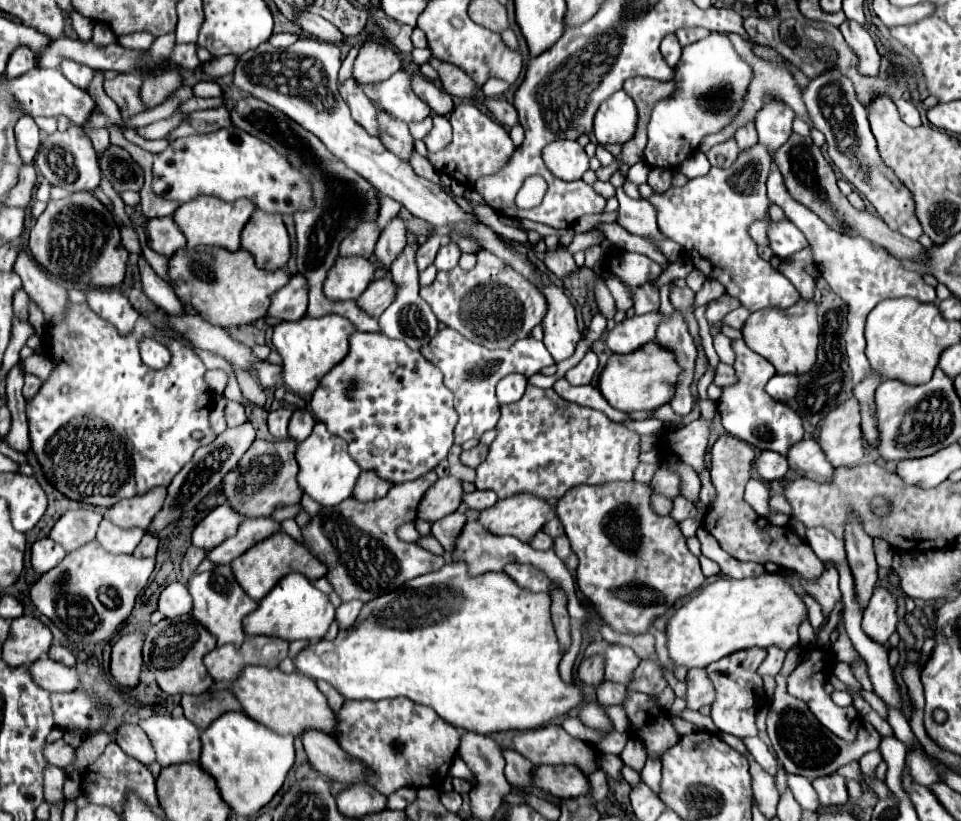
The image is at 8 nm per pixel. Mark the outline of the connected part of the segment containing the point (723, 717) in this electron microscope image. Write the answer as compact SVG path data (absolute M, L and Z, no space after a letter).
M748 648L744 652L734 652L732 656L724 656L724 660L712 662L706 670L716 686L716 700L712 704L712 720L720 732L734 734L738 738L756 736L756 712L762 698L762 678L758 676L758 666L766 658L766 650Z

